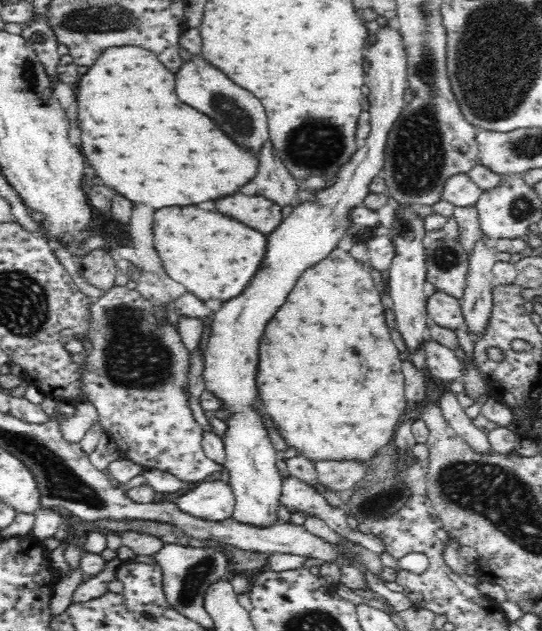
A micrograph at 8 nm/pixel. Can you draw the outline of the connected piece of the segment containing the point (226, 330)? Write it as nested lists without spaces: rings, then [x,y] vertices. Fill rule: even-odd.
[[[390,21],[390,25],[381,26],[373,34],[372,40],[366,47],[366,59],[370,62],[370,68],[366,72],[366,86],[370,88],[368,92],[368,108],[370,130],[364,139],[364,146],[358,147],[350,158],[342,164],[335,172],[336,182],[332,186],[315,190],[311,201],[302,201],[293,207],[288,218],[276,227],[270,234],[270,244],[268,244],[268,254],[266,254],[266,264],[262,266],[262,272],[258,278],[254,278],[254,284],[246,288],[246,292],[234,300],[228,300],[220,310],[212,315],[210,338],[204,348],[204,370],[203,377],[206,390],[224,399],[224,410],[230,412],[230,418],[226,421],[228,428],[223,434],[223,442],[226,449],[227,462],[225,469],[227,479],[232,485],[235,496],[235,507],[232,518],[236,522],[255,526],[256,528],[270,528],[278,523],[278,508],[280,508],[282,476],[277,469],[276,450],[270,443],[268,429],[262,421],[258,408],[260,400],[256,383],[254,383],[255,366],[258,364],[258,340],[266,328],[266,322],[274,316],[274,312],[286,302],[286,296],[294,288],[294,282],[304,274],[305,270],[312,268],[322,259],[325,259],[334,249],[340,240],[352,234],[353,222],[350,219],[350,212],[364,202],[364,198],[370,193],[370,184],[375,176],[381,172],[385,162],[385,148],[388,136],[396,120],[399,120],[402,110],[407,106],[404,101],[404,90],[408,88],[407,81],[407,56],[402,44],[399,31],[396,29],[395,22]]]

